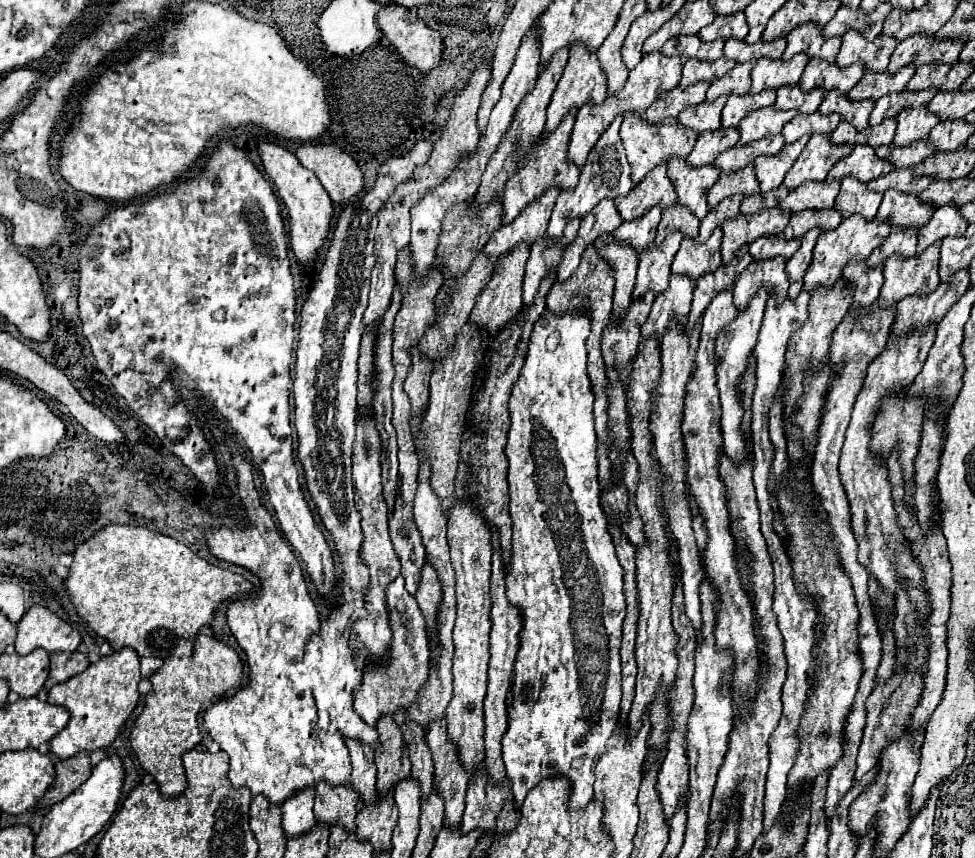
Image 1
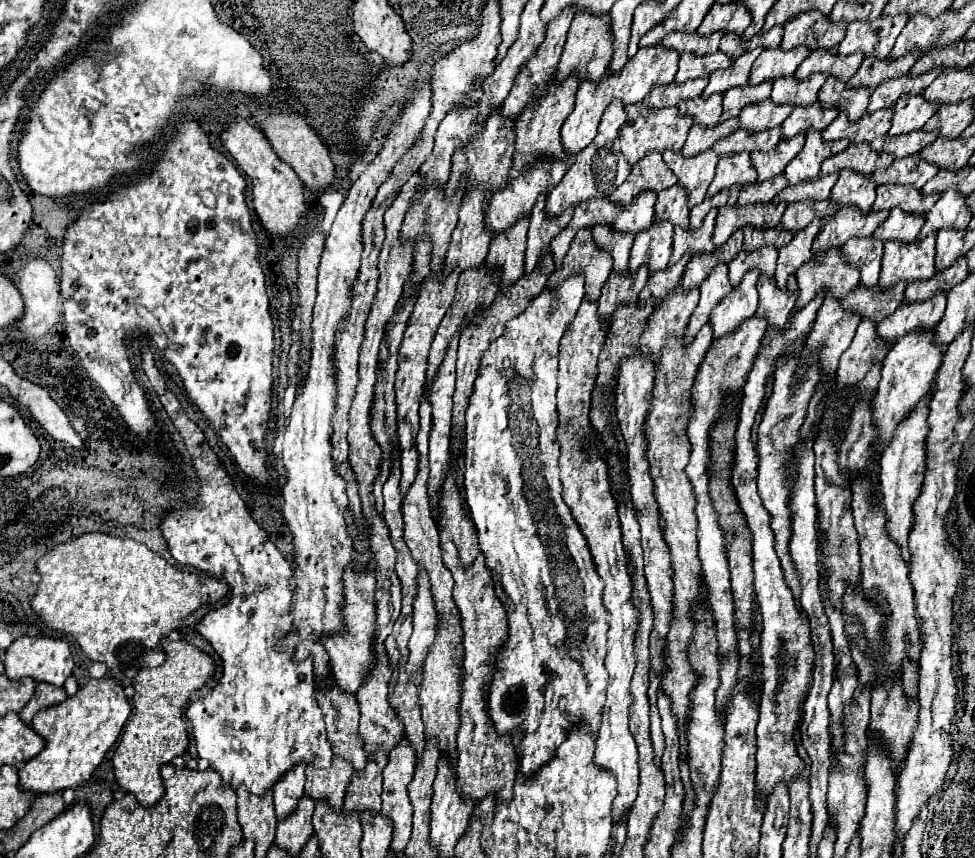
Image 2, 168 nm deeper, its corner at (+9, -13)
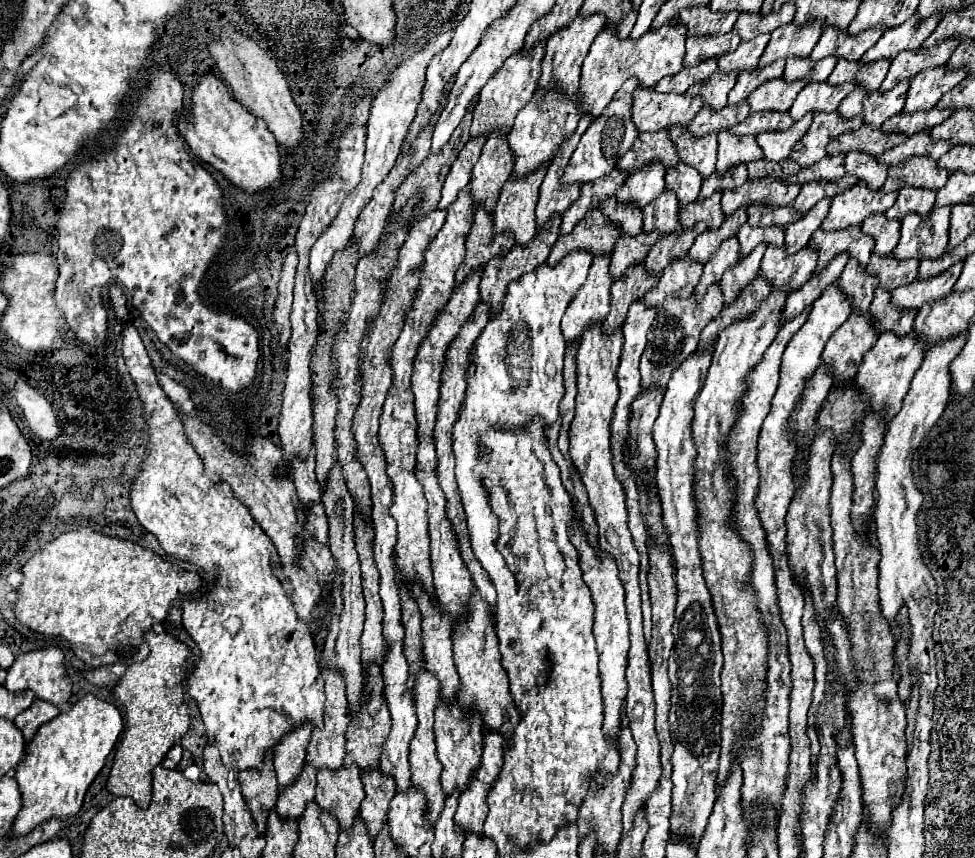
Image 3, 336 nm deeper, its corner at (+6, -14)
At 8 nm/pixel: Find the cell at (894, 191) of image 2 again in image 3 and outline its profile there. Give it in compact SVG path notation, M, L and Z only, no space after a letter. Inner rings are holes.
M925 157L907 159L889 171L889 177L883 185L883 191L899 191L903 187L927 187L943 189L949 173L939 171L937 163Z

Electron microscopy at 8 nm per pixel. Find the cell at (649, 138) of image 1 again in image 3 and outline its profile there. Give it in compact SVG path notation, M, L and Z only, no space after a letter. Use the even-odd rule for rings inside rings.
M637 87L633 93L633 123L639 133L661 131L681 125L687 129L691 119L703 107L701 97L685 97L675 93L655 93Z

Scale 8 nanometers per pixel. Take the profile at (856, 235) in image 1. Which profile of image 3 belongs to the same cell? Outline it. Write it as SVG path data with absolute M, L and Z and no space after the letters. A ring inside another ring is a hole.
M863 181L853 185L843 195L833 197L829 207L829 215L821 223L823 231L841 231L845 227L861 225L863 219L871 215L885 213L893 207L897 193L883 193L883 191L869 191Z

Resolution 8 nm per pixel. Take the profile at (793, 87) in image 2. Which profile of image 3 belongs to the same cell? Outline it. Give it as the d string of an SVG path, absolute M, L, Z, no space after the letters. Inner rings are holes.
M833 55L827 57L827 59L821 59L817 63L811 61L811 59L789 57L787 65L785 65L783 79L787 79L787 83L791 83L791 81L807 81L807 83L827 81L827 77L831 75L835 63L837 63L837 59Z

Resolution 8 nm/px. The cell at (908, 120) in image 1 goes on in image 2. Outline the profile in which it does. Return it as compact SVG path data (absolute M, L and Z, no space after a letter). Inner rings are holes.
M902 94L894 104L894 118L888 136L900 136L912 130L920 130L940 104L928 102L922 94Z

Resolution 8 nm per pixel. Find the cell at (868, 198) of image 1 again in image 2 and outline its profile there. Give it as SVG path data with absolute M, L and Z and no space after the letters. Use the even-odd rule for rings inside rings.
M840 170L840 178L832 188L832 200L840 202L840 206L860 206L860 210L870 210L876 198L876 184L870 176L860 174L856 170Z

